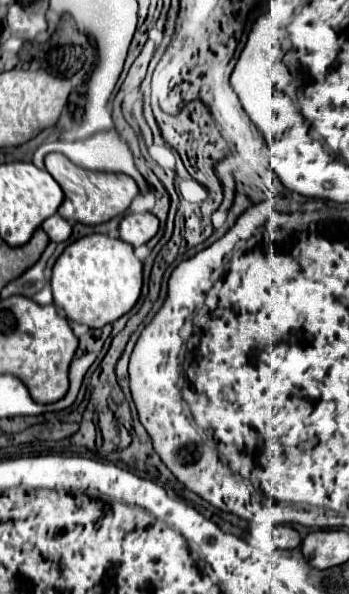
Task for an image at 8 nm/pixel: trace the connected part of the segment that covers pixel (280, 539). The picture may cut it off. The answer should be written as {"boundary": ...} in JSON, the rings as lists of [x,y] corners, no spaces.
{"boundary":[[[277,526],[273,530],[273,540],[281,550],[293,550],[301,544],[301,536],[291,526]]]}

